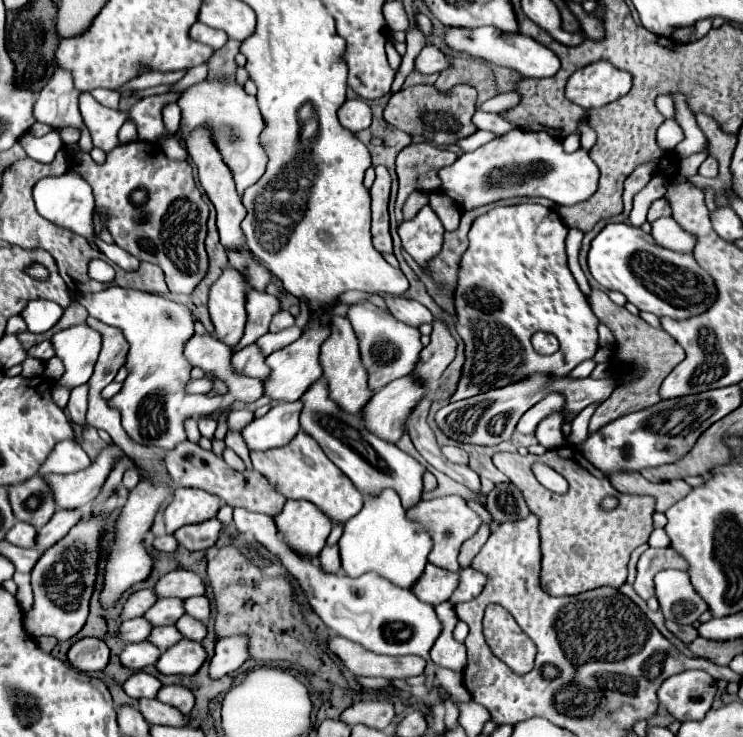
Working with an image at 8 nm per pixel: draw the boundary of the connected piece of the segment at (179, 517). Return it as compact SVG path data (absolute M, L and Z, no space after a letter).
M178 487L174 491L172 503L164 509L166 531L174 533L176 529L192 523L202 523L216 517L222 501L202 489Z

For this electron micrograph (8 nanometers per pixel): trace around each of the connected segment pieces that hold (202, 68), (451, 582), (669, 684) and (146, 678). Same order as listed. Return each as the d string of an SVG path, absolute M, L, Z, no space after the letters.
M207 63L190 68L186 75L178 82L170 85L170 91L172 92L182 92L188 87L203 81L208 73Z
M432 563L426 565L426 573L422 573L422 581L410 589L420 601L426 601L428 605L438 605L448 601L452 591L458 585L458 575L444 571Z
M682 671L668 677L658 689L658 699L676 721L702 719L708 713L718 687L704 671Z
M134 673L124 685L124 691L128 697L132 699L154 699L158 689L162 687L162 683L154 677L154 675L148 675L148 673Z

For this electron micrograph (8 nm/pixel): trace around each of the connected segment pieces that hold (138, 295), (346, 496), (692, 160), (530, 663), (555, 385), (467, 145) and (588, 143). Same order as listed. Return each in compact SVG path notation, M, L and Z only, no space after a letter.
M116 285L100 293L80 295L78 301L92 317L100 319L102 323L120 327L130 345L128 377L122 391L110 399L110 405L120 409L122 427L130 431L134 441L148 445L158 443L158 447L174 449L186 439L186 417L198 419L222 409L222 397L184 393L192 365L184 359L182 347L184 341L194 335L194 317L188 307L172 303L160 295L122 289Z
M300 431L294 437L294 441L284 447L270 451L252 451L250 461L252 461L252 469L262 473L272 485L276 485L278 493L282 493L286 499L306 499L314 503L332 521L332 525L346 523L362 509L362 493L324 455L320 445L304 431Z
M706 151L704 153L696 153L696 155L690 155L688 159L684 159L684 161L680 161L678 163L678 169L680 169L680 173L686 177L686 179L690 179L690 177L694 177L694 175L698 175L698 167L702 165L702 161L706 159Z
M488 605L484 615L484 637L492 651L518 675L534 667L536 647L514 617L500 605Z
M562 377L550 383L550 391L562 391L566 397L566 421L572 421L582 409L594 403L606 401L614 391L614 387L616 387L616 381L612 377L606 377L606 379L586 377L576 381Z
M476 131L476 133L472 133L470 137L464 137L462 141L458 141L456 145L458 145L462 151L474 151L474 149L478 149L480 145L488 143L490 139L494 139L494 137L498 137L498 135L488 133L488 131Z
M584 123L584 125L580 125L580 149L586 149L586 151L590 151L590 147L596 143L596 133Z

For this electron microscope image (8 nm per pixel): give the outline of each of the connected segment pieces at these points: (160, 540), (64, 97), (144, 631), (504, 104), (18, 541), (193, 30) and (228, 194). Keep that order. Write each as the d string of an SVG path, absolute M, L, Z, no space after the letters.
M162 535L162 537L156 537L152 545L154 545L154 549L164 551L164 553L172 553L172 551L176 551L176 547L178 547L178 543L176 543L176 539L174 539L172 535Z
M56 69L48 85L40 91L32 113L38 123L46 123L54 127L68 127L68 125L78 127L81 131L80 149L89 153L93 144L78 111L78 95L80 91L74 89L70 73Z
M136 617L136 619L130 619L130 621L124 621L120 625L120 631L118 631L118 639L122 639L124 643L138 643L138 641L144 641L150 633L150 623L142 617Z
M500 93L500 95L496 95L496 97L492 97L492 99L488 99L488 101L484 101L478 109L480 111L490 111L490 113L498 113L498 111L504 111L504 109L508 109L508 107L514 107L516 103L518 103L518 95L516 93Z
M16 523L14 529L10 529L10 533L6 533L4 537L6 541L10 541L12 545L18 547L34 547L34 539L36 539L36 529L28 523Z
M194 23L192 27L190 27L190 33L188 33L194 41L198 41L198 43L204 43L204 45L208 45L208 47L212 47L212 49L220 49L224 43L226 43L226 33L220 33L218 29L212 29L212 27L208 27L208 25L202 25L202 23Z
M200 127L196 129L190 139L186 139L186 147L188 147L188 153L190 157L194 159L196 167L198 167L198 179L208 195L208 199L214 203L216 207L216 213L218 213L218 231L220 231L220 241L222 241L222 247L226 251L246 251L246 241L244 241L244 233L240 229L240 223L242 219L246 217L246 209L242 205L242 197L238 195L236 191L236 185L234 185L234 179L232 179L232 173L230 169L224 165L222 157L218 155L218 149L214 147L212 139L206 135L208 129Z

